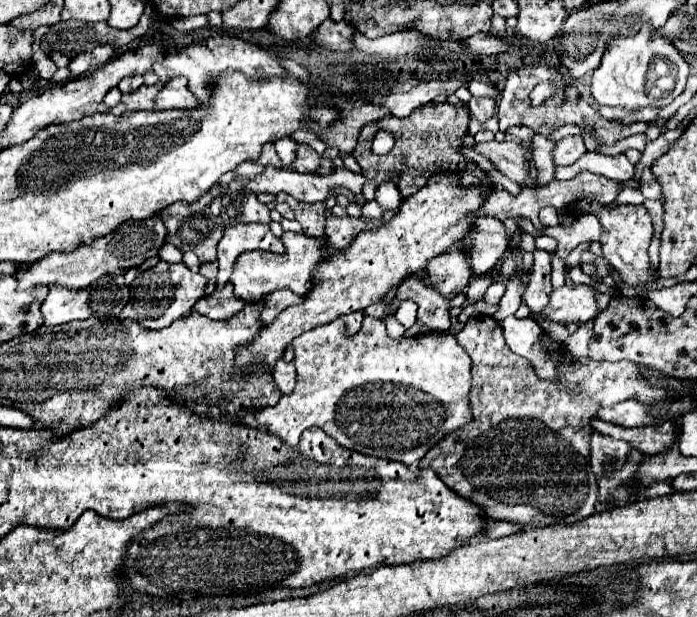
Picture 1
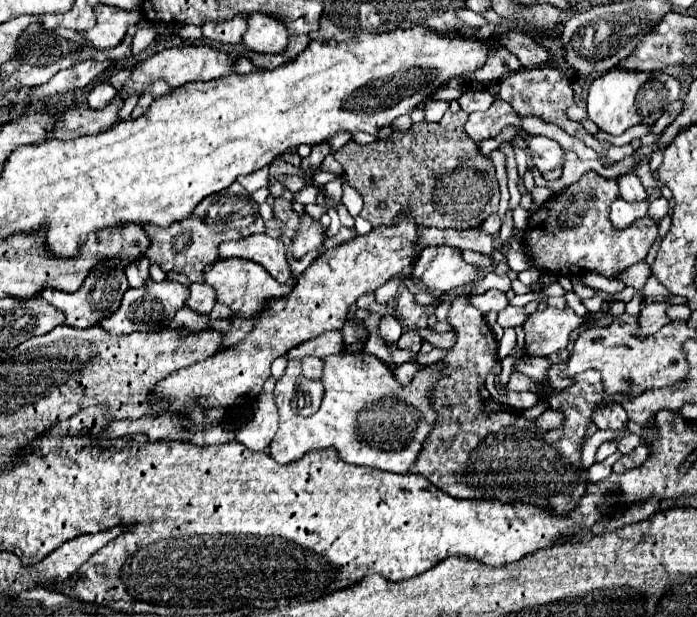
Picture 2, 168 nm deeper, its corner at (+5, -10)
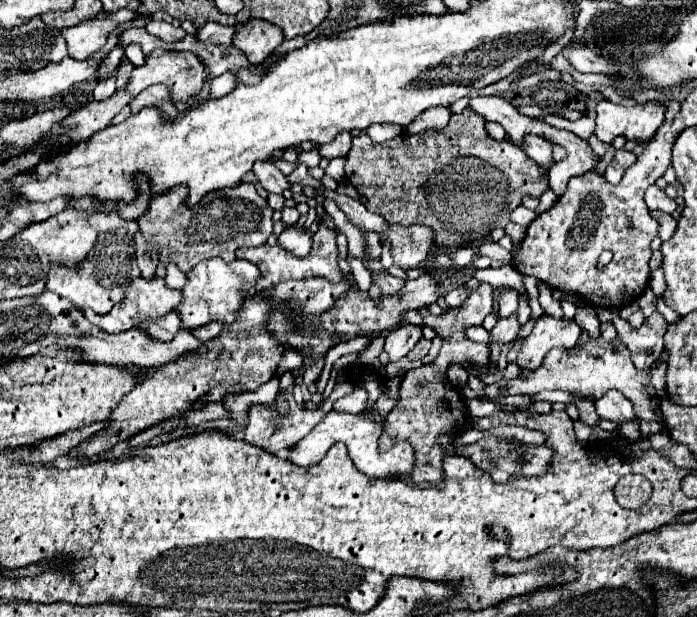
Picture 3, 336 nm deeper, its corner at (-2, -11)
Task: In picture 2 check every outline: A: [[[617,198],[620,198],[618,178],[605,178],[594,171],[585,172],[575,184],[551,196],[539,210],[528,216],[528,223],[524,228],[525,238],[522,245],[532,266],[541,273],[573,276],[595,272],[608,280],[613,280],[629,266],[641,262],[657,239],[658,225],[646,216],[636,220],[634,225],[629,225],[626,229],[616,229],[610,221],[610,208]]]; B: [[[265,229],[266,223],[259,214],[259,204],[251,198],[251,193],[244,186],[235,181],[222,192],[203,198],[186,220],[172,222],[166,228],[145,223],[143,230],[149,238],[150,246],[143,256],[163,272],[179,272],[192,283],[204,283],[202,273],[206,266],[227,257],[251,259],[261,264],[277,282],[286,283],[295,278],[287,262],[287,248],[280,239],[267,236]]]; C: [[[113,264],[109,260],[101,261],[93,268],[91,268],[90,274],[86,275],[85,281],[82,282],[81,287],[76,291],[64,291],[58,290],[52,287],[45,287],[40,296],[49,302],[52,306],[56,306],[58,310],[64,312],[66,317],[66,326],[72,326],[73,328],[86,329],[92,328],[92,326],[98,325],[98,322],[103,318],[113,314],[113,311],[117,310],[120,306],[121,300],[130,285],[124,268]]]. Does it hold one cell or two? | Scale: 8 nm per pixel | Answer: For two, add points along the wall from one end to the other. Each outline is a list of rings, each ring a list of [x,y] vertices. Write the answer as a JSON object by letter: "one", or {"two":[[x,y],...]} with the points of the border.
{"A":"one","B":{"two":[[264,233],[253,233],[240,239],[223,241],[217,249],[218,258]]},"C":"one"}

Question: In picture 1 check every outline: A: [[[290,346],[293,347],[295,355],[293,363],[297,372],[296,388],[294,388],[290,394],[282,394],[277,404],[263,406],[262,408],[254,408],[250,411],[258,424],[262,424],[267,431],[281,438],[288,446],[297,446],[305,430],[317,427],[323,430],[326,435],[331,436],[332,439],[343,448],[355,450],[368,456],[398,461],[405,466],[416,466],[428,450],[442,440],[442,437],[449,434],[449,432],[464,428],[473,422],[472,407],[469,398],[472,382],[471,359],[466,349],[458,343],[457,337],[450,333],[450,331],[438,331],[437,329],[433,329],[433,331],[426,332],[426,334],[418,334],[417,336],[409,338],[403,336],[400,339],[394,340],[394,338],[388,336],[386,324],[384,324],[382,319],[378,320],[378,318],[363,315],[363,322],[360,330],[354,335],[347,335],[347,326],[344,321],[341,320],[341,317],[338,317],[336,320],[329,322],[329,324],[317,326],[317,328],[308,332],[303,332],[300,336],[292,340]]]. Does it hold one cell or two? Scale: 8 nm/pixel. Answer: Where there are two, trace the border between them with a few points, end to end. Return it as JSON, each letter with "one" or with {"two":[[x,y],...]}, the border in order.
{"A":"one"}

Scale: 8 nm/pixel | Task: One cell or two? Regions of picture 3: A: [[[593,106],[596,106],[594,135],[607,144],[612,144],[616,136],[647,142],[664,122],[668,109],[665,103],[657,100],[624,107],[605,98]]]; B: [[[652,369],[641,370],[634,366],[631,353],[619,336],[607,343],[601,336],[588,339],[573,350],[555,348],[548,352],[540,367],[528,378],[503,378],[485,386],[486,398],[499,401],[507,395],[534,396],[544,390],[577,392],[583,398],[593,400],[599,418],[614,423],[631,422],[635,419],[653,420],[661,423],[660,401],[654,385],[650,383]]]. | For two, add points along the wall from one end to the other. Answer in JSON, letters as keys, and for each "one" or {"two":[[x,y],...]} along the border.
{"A":"one","B":{"two":[[593,400],[610,389],[618,390],[631,403],[636,418]]}}

